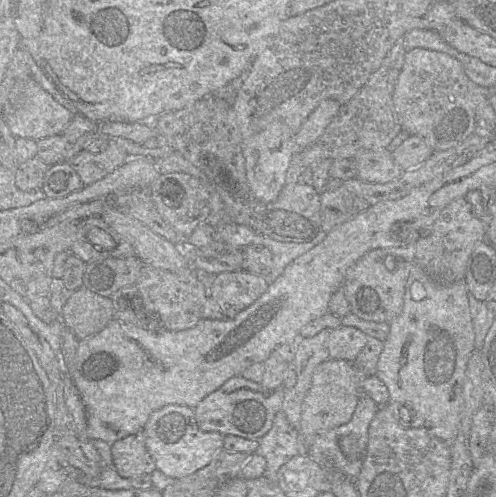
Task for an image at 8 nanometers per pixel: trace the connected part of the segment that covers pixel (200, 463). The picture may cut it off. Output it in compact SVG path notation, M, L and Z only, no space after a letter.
M167 405L154 411L143 431L156 469L175 480L207 466L223 447L224 436L218 432L202 431L197 425L194 410L188 406Z

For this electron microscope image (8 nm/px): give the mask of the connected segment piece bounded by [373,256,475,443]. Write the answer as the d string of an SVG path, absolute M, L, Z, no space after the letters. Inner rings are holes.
M415 256L405 285L405 290L406 293L404 294L402 310L400 314L390 322L389 335L384 342L384 347L377 360L373 375L378 377L387 387L389 392L389 403L397 403L399 404L399 407L403 405L408 409L409 412L412 412L414 419L413 423L411 424L411 427L425 428L433 436L443 440L444 442L452 443L455 437L458 435L461 415L464 410L463 385L465 371L467 368L468 361L474 350L475 333L473 329L472 316L469 308L469 292L463 280L455 282L453 284L442 284L434 281L423 271L421 267L419 267L415 263ZM414 282L420 282L423 286L425 290L425 298L423 300L415 301L412 299L410 295L410 287Z

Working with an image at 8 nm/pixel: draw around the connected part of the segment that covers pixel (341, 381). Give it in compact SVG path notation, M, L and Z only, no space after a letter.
M328 358L315 368L311 387L302 403L301 419L298 425L304 444L304 453L316 435L350 421L360 396L360 389L356 385L356 374L358 370L352 362L340 359Z

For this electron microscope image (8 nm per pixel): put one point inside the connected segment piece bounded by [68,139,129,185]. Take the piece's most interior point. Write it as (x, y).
(91, 167)

